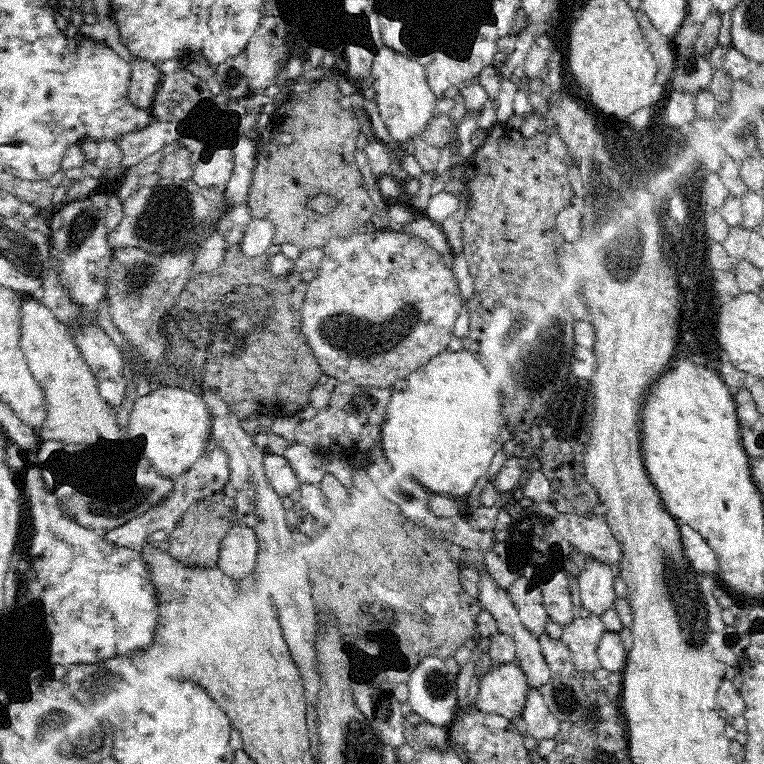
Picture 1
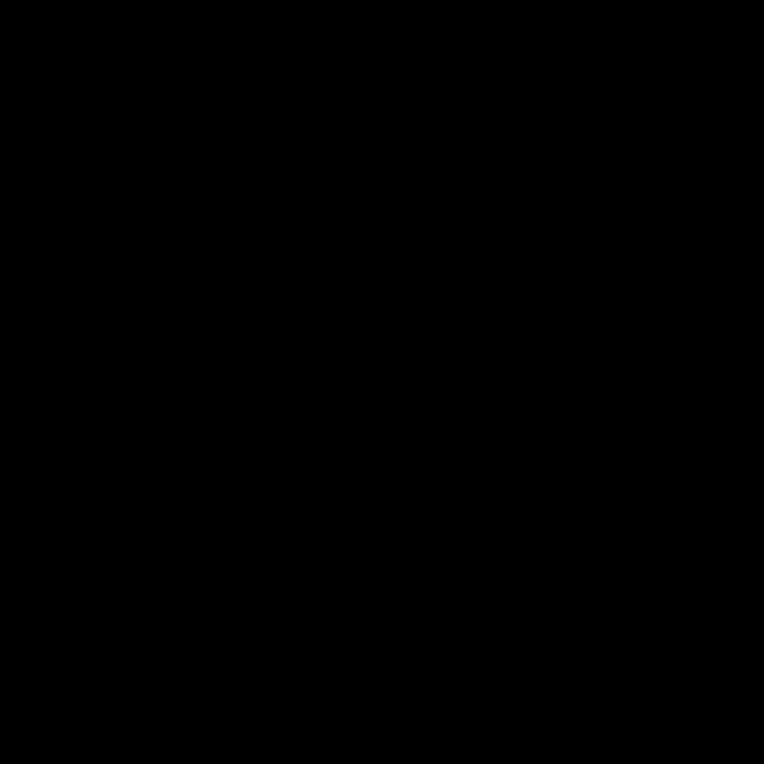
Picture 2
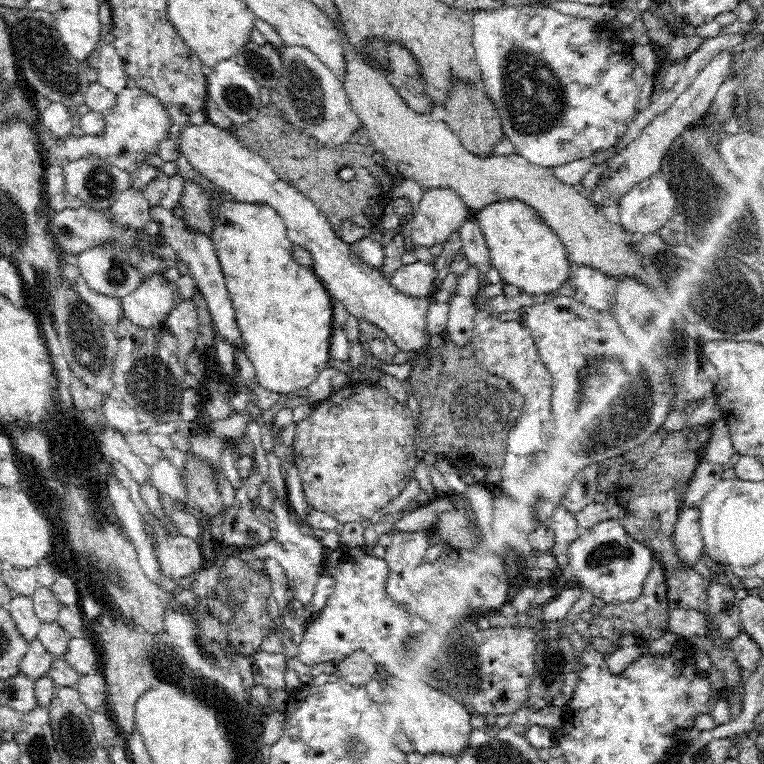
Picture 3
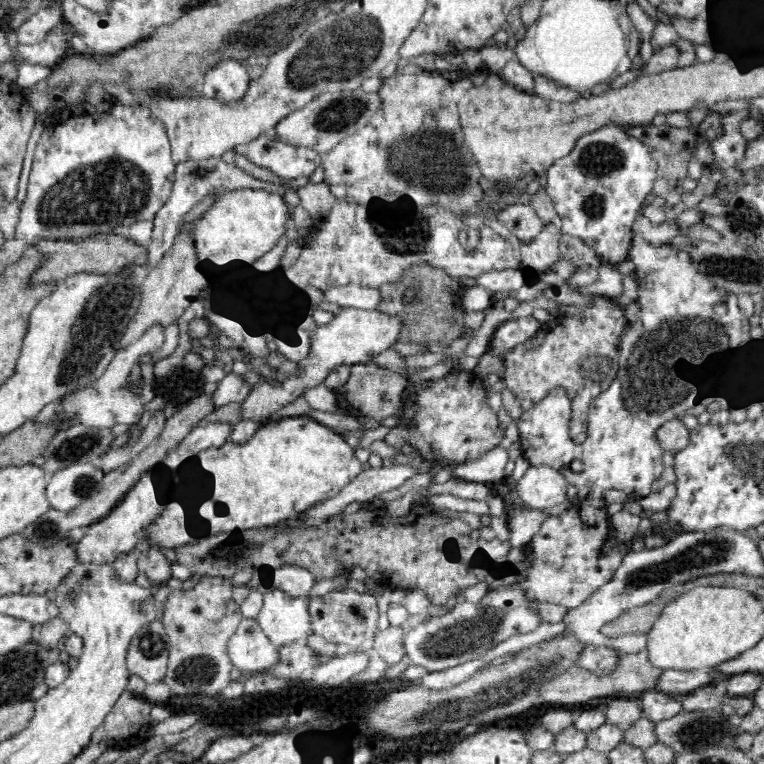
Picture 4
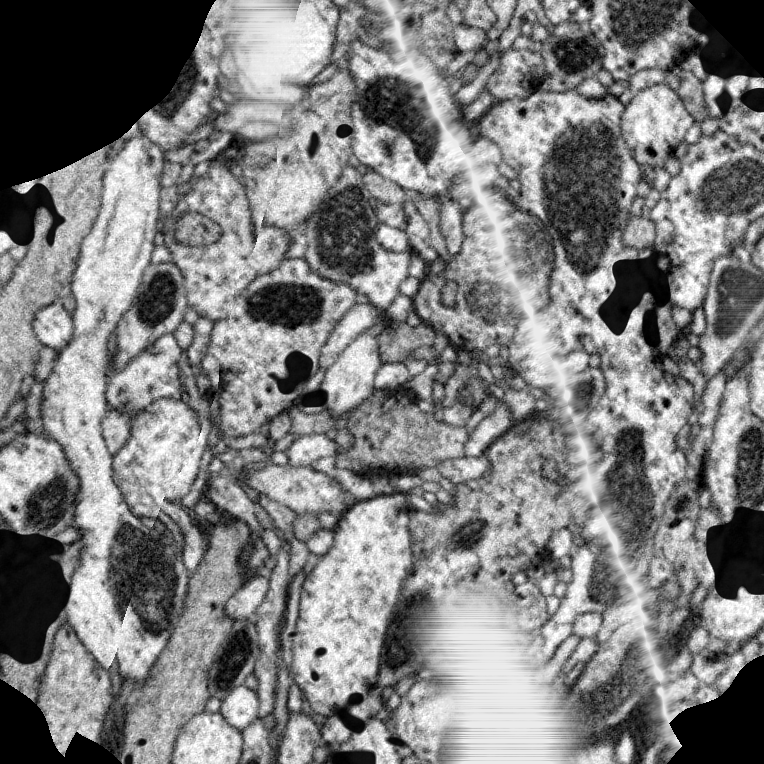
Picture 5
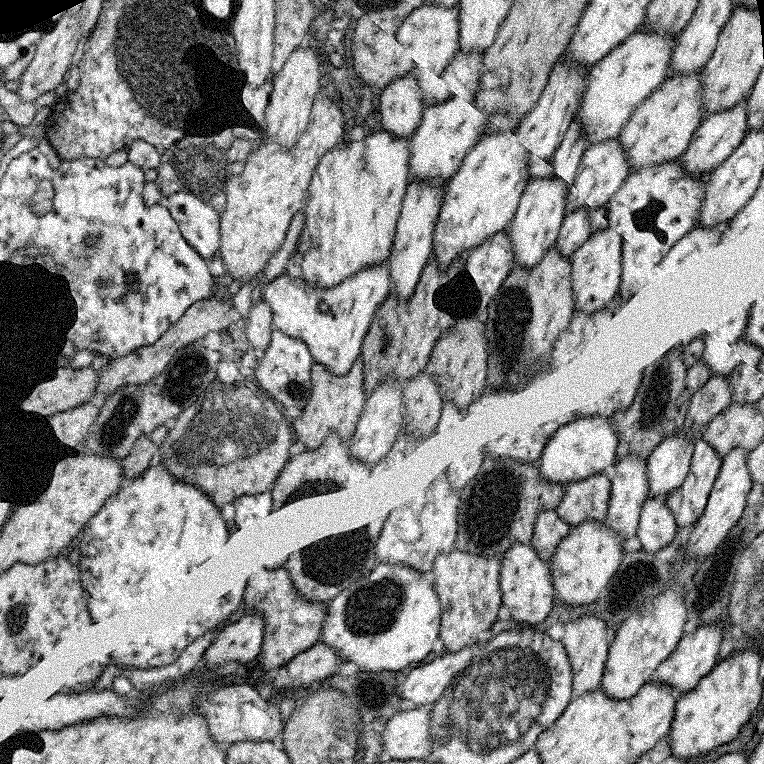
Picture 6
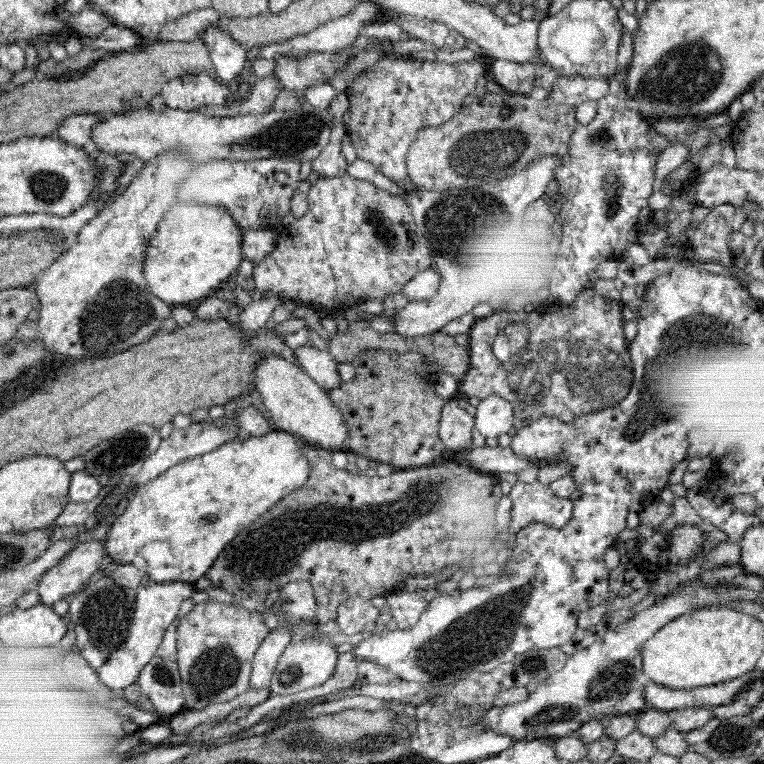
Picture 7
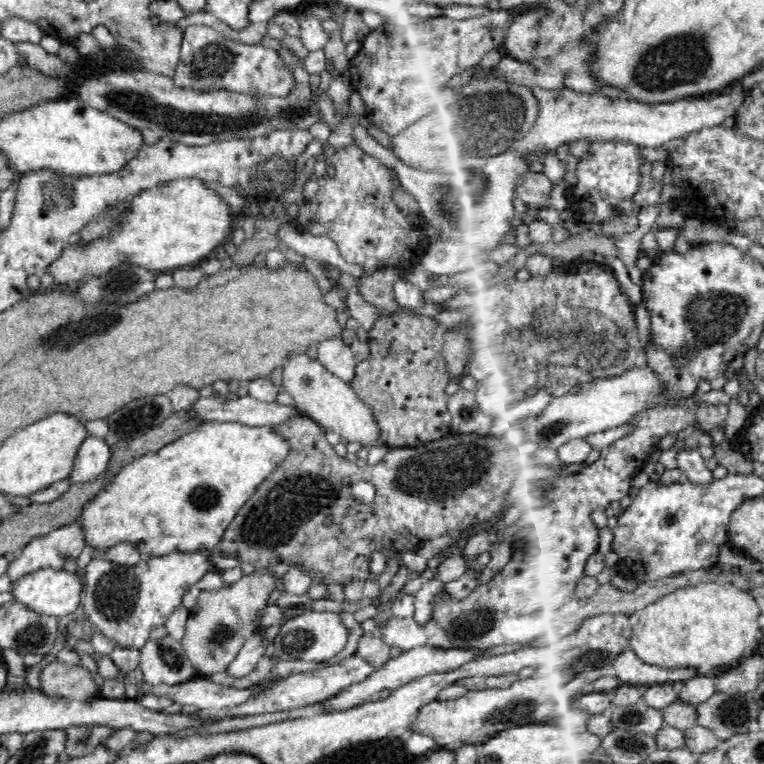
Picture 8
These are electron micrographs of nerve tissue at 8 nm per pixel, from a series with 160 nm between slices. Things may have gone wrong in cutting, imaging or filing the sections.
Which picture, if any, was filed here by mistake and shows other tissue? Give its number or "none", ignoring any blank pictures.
6

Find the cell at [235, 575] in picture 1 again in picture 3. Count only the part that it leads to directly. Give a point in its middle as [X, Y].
[441, 211]

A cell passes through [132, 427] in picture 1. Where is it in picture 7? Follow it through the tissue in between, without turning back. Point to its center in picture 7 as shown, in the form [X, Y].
[199, 247]

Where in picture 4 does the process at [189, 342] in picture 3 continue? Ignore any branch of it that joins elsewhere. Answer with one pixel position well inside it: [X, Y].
[298, 581]

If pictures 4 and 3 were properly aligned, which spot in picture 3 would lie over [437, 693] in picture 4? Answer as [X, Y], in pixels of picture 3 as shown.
[76, 482]

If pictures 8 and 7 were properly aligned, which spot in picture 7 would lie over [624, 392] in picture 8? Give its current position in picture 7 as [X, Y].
[624, 425]

